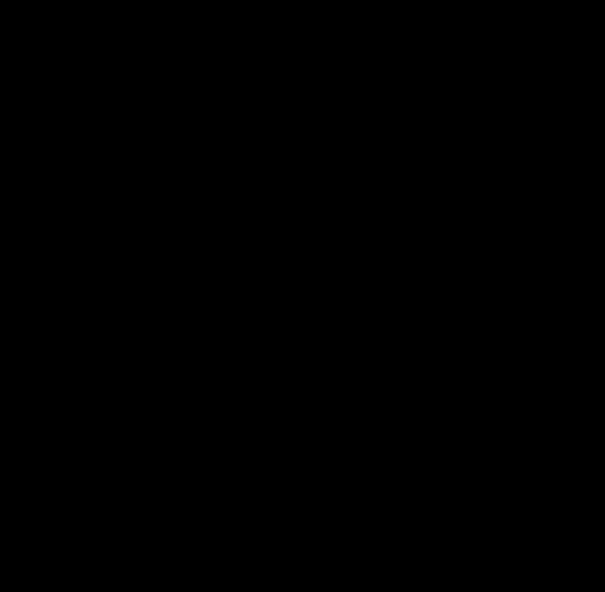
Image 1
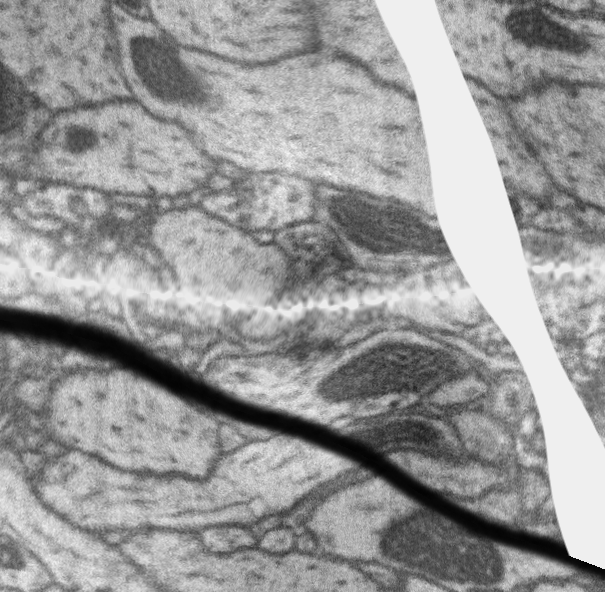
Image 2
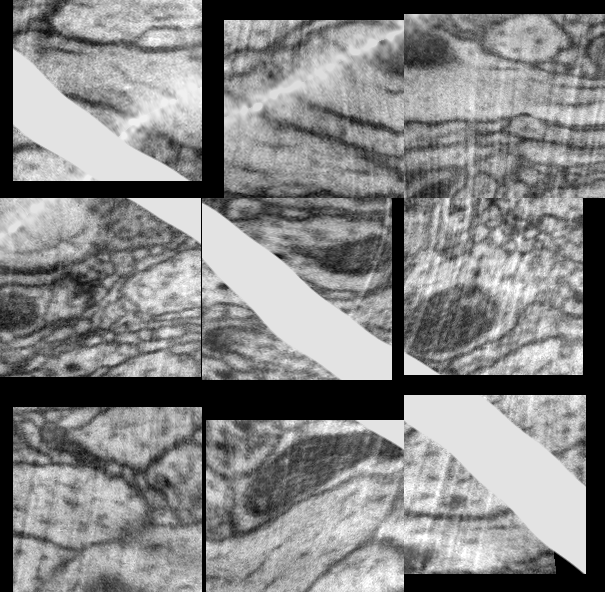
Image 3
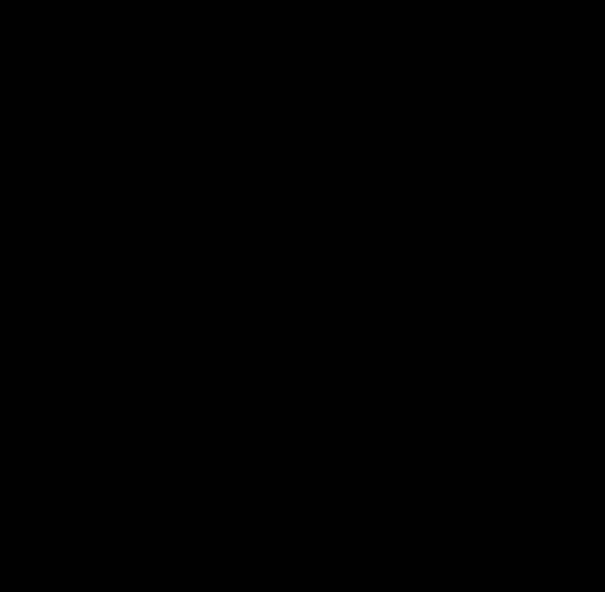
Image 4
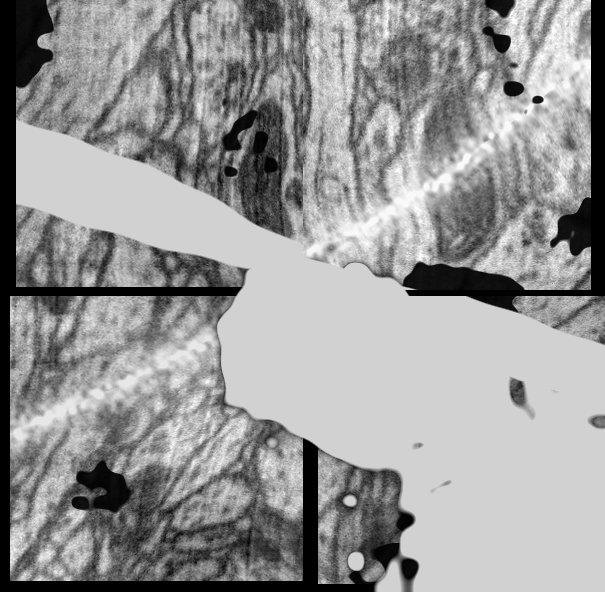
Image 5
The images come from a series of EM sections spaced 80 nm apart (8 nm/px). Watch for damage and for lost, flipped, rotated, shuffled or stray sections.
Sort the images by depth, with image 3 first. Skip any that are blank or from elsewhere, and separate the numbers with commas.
3, 2, 5

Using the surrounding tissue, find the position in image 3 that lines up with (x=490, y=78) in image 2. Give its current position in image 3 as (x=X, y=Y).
(x=377, y=552)

